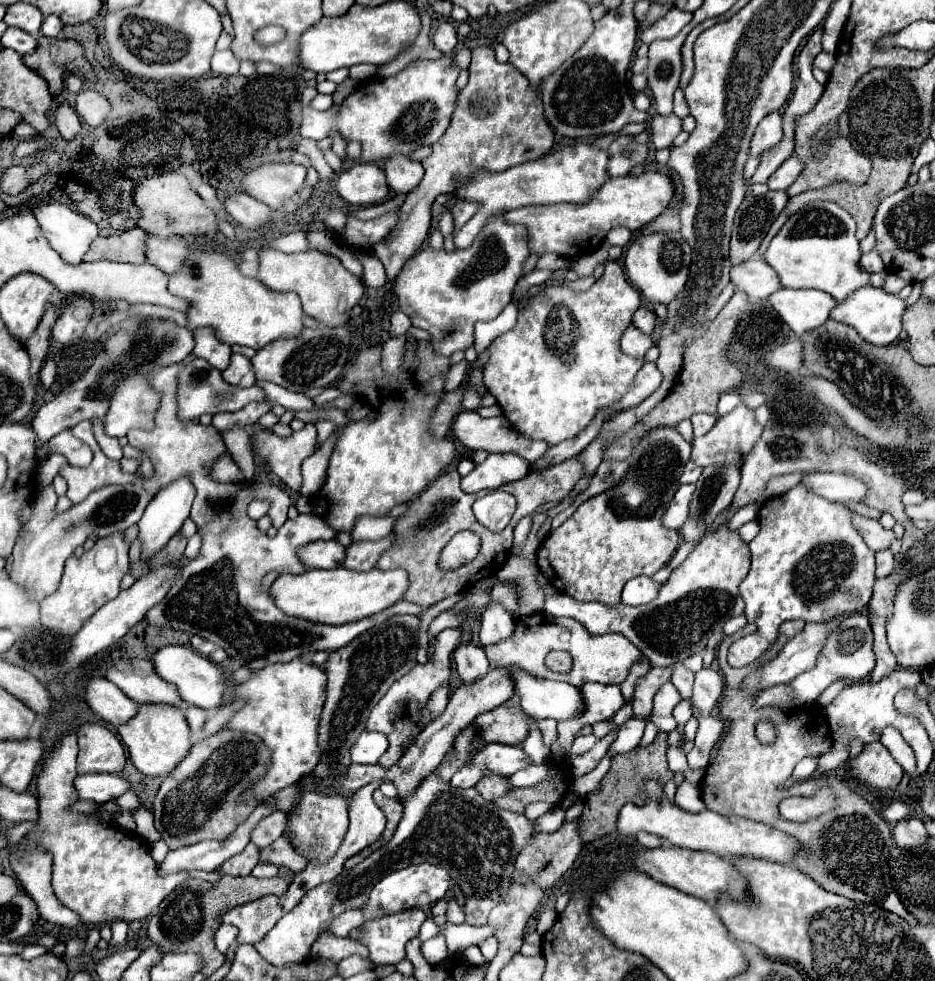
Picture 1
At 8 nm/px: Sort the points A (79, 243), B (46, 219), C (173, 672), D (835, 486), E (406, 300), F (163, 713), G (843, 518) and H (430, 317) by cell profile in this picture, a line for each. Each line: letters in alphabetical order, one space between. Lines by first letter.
A B
C
D
E H
F
G

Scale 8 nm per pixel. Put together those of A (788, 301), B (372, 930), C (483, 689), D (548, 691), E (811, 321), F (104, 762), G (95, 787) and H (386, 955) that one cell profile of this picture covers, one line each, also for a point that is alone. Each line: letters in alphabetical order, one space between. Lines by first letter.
A E
B H
C
D
F
G

